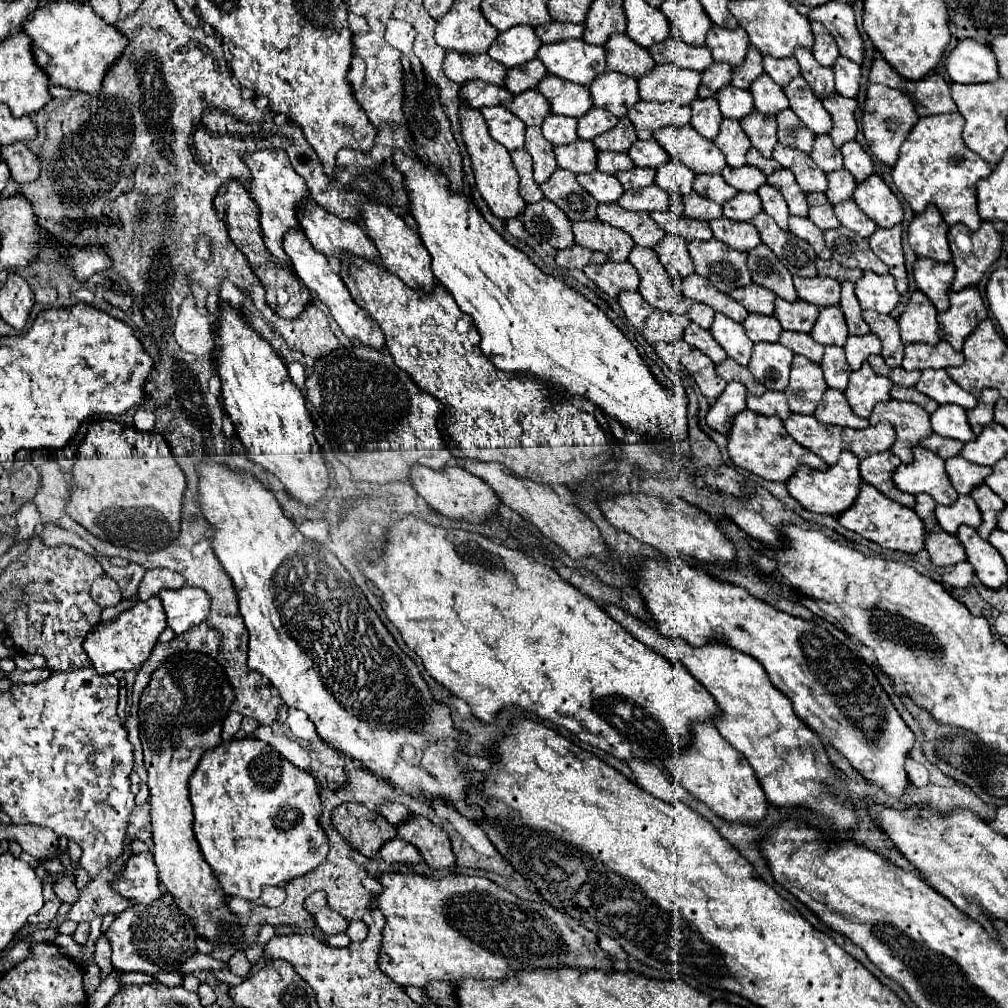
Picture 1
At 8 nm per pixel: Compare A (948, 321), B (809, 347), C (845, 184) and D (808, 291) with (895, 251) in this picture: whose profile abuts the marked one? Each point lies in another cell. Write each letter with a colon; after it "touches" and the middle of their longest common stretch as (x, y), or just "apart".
A: apart
B: apart
C: apart
D: apart

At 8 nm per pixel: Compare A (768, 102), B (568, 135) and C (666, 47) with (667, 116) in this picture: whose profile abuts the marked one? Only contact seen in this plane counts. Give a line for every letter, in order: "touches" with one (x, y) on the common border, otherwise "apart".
A: apart
B: apart
C: apart

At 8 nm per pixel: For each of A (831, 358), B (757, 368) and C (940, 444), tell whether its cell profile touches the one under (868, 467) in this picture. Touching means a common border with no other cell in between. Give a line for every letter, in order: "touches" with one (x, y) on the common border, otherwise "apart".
A: apart
B: apart
C: apart

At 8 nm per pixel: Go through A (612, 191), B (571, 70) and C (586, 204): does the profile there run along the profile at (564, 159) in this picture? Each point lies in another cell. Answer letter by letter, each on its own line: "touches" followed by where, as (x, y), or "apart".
A: touches (586, 172)
B: apart
C: touches (567, 169)

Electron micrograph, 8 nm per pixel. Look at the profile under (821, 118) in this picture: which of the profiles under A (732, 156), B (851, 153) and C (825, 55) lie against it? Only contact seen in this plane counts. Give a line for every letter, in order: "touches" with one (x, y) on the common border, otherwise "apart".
A: apart
B: apart
C: apart

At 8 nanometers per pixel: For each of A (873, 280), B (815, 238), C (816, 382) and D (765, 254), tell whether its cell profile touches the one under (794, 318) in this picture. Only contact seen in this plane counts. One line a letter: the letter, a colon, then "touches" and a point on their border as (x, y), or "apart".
A: apart
B: apart
C: apart
D: touches (785, 299)

